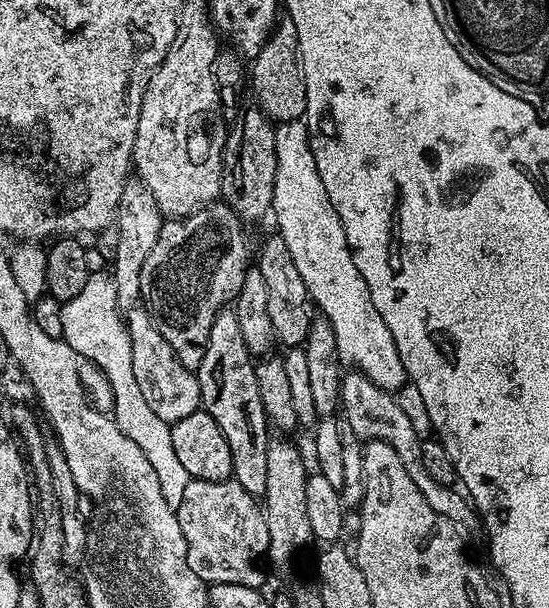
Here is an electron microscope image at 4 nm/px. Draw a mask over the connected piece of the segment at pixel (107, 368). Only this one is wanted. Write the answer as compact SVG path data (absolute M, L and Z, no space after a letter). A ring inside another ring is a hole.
M106 270L91 272L88 282L84 282L84 290L80 290L76 298L63 303L62 321L64 322L62 339L68 342L68 346L72 346L72 350L76 350L78 357L85 363L87 360L88 363L95 364L106 375L106 380L114 391L114 412L112 411L114 423L129 440L136 442L136 446L140 446L140 450L144 450L144 458L148 458L152 470L156 470L156 479L160 482L160 490L164 498L172 506L177 506L180 498L184 498L184 486L188 486L192 477L180 463L180 458L176 458L176 449L172 447L170 425L164 422L164 418L156 418L156 414L148 407L144 394L140 394L140 386L136 386L136 373L132 371L132 342L126 329L123 309L119 308L116 302L116 282L113 275Z

